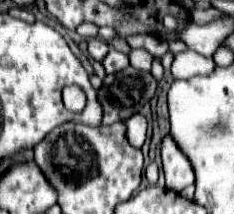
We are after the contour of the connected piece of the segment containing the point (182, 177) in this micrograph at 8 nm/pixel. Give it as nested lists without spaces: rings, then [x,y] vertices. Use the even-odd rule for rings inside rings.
[[[165,135],[161,141],[161,159],[169,189],[179,193],[195,183],[195,171],[191,167],[191,161],[183,155],[183,151],[179,151],[179,145],[175,143],[175,139],[171,139],[171,135]]]

